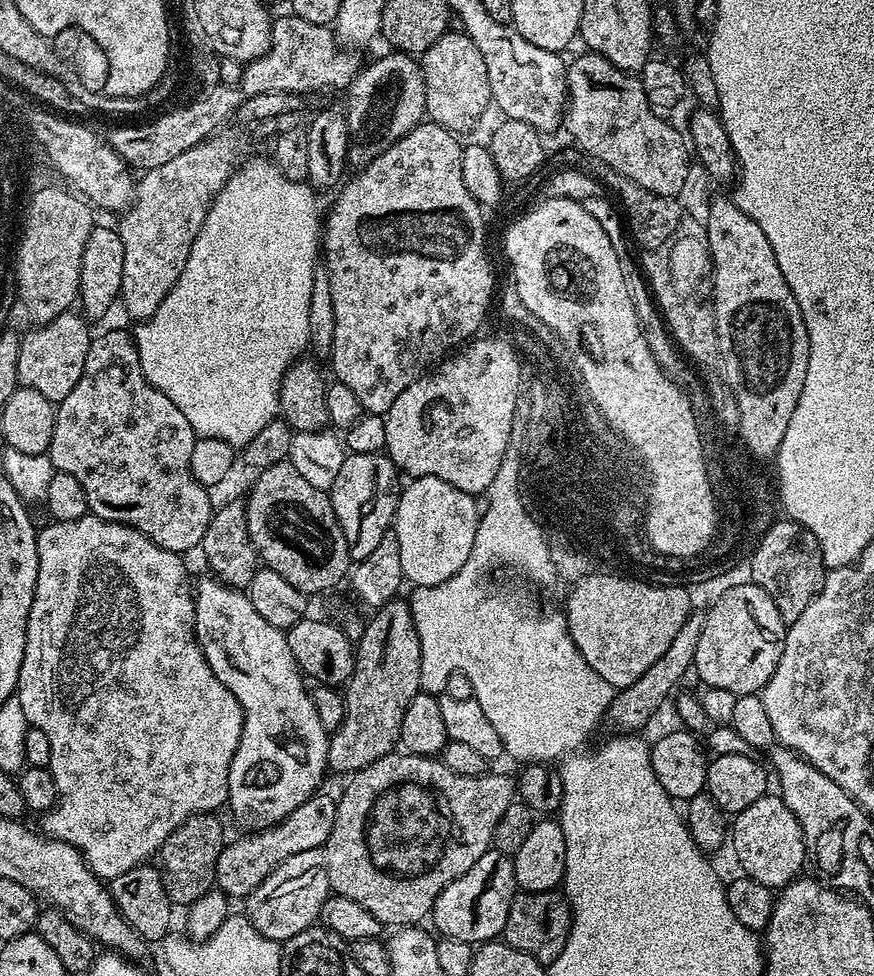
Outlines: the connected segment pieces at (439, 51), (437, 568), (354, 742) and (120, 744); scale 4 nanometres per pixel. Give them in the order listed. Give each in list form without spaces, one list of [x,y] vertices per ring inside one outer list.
[[[449,30],[442,38],[438,38],[438,42],[434,42],[434,46],[430,46],[430,50],[422,53],[418,63],[426,90],[424,110],[427,119],[457,134],[474,127],[480,115],[493,103],[486,61],[482,59],[478,46],[474,46],[474,42],[463,31]]]
[[[436,477],[409,479],[396,502],[394,531],[402,554],[404,579],[417,588],[438,586],[458,574],[472,556],[474,534],[480,525],[477,497]]]
[[[397,598],[386,602],[381,608],[371,613],[372,621],[364,624],[364,632],[355,645],[356,665],[352,676],[343,689],[344,721],[340,729],[331,733],[328,742],[328,767],[334,773],[351,774],[378,762],[378,758],[388,755],[400,744],[402,718],[410,706],[410,702],[421,691],[420,671],[422,670],[422,654],[420,653],[420,635],[416,633],[416,623],[412,617],[409,601]]]
[[[91,514],[74,522],[48,522],[45,528],[39,529],[36,545],[38,578],[28,615],[26,646],[14,699],[22,706],[22,714],[28,719],[29,725],[42,730],[42,734],[50,738],[50,762],[47,769],[54,778],[56,805],[43,813],[42,832],[53,840],[74,846],[83,854],[88,869],[99,880],[110,882],[126,874],[126,870],[145,863],[152,855],[155,857],[171,832],[180,823],[186,822],[188,816],[197,812],[215,813],[218,808],[223,809],[227,805],[230,762],[234,762],[234,754],[242,738],[244,711],[238,698],[234,698],[234,694],[230,694],[230,690],[226,690],[226,686],[214,678],[214,670],[210,670],[196,640],[194,588],[190,580],[188,584],[188,572],[184,569],[185,557],[181,553],[158,546],[134,526],[114,524]]]

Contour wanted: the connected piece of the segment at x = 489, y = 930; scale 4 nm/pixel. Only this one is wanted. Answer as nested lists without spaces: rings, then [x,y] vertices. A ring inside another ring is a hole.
[[[489,850],[466,870],[457,880],[451,880],[434,902],[430,920],[436,923],[441,937],[461,940],[473,946],[492,942],[503,933],[506,914],[510,914],[510,902],[518,889],[514,878],[512,857],[495,850]]]

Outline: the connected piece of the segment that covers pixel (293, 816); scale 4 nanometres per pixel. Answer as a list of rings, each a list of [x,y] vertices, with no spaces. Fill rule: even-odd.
[[[317,794],[302,806],[298,806],[282,822],[272,828],[261,828],[255,834],[244,834],[241,840],[225,843],[218,858],[215,887],[225,897],[240,896],[247,898],[265,878],[286,858],[294,854],[302,854],[302,850],[323,849],[330,838],[330,830],[334,830],[337,797]]]

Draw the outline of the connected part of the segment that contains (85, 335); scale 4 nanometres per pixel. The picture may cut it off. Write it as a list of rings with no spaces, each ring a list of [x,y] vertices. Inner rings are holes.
[[[69,310],[53,321],[46,322],[33,327],[33,332],[24,332],[20,337],[20,349],[18,350],[18,385],[21,388],[38,390],[45,398],[50,398],[53,402],[59,402],[78,386],[78,378],[82,378],[82,366],[86,366],[86,354],[90,350],[94,339],[93,333],[88,333],[89,321],[85,319],[79,311]]]

